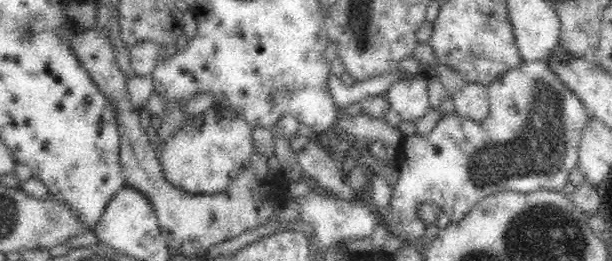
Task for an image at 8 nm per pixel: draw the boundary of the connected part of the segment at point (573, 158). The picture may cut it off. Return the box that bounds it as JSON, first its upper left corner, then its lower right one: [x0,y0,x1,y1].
[377,62,589,244]

